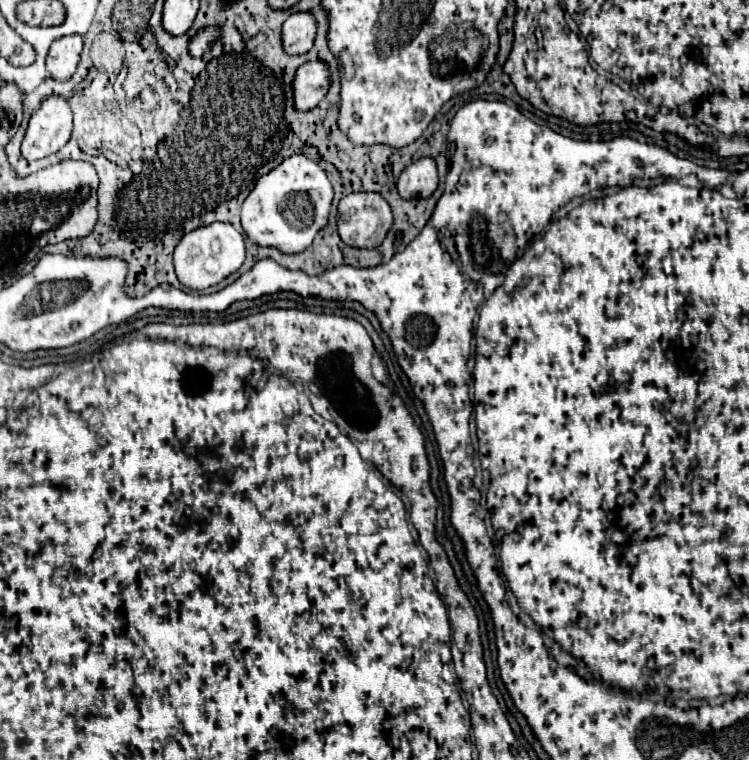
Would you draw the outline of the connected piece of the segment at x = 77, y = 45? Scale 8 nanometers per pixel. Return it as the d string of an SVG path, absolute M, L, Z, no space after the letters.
M80 34L62 36L60 40L54 40L48 52L48 60L46 60L46 68L50 76L56 80L68 80L68 76L76 72L82 46L84 46L84 40Z

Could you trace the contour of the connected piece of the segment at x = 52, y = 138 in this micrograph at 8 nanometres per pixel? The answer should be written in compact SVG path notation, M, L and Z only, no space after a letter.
M48 96L32 114L22 142L22 156L26 160L46 158L62 150L72 136L72 108L62 96Z

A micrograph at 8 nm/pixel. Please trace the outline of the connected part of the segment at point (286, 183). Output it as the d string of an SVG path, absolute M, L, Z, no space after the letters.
M294 154L288 160L284 160L280 166L276 166L272 172L268 172L268 176L262 176L256 182L256 188L248 194L248 198L242 204L242 228L244 228L246 236L252 238L252 242L256 242L258 246L278 248L284 254L302 252L312 244L318 230L326 226L332 196L334 196L334 192L326 178L326 172L316 162L308 160L306 156Z

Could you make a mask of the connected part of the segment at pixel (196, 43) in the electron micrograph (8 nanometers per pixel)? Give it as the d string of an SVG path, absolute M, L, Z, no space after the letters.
M206 26L200 32L196 32L196 36L192 38L188 50L190 50L190 54L194 58L202 58L202 56L206 56L212 50L212 46L216 42L220 42L220 38L222 38L220 26Z

